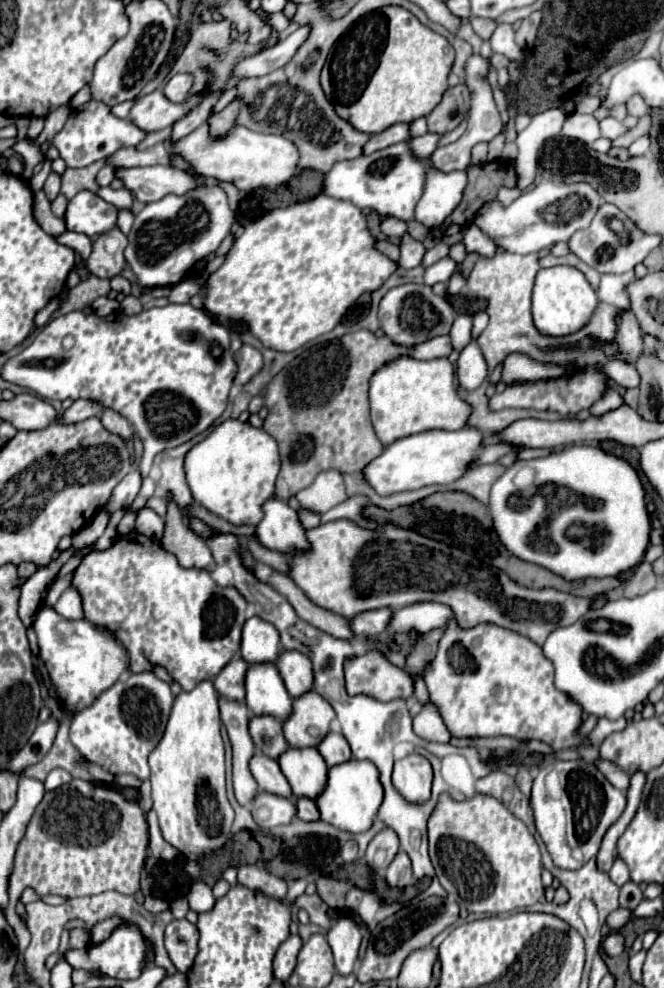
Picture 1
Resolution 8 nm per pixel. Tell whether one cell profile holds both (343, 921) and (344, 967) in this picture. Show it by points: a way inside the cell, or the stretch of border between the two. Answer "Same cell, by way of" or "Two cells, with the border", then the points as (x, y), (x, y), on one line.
Same cell, by way of (346, 965)

